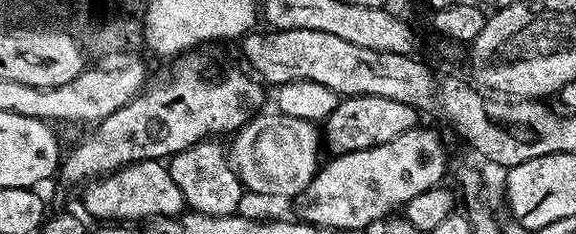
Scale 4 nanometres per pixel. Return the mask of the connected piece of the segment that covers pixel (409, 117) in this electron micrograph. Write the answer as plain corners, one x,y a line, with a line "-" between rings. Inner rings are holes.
373,95
347,96
337,102
335,109
323,122
322,139
325,148
329,148
334,155
361,151
388,143
401,133
411,131
417,126
418,118
420,115
416,108
405,102

